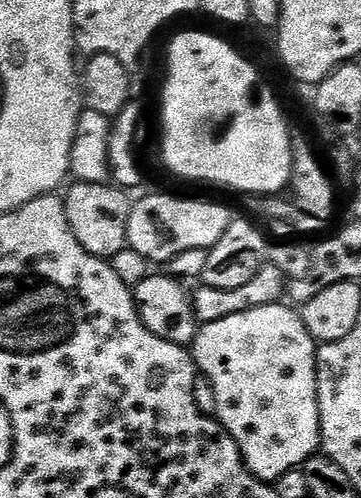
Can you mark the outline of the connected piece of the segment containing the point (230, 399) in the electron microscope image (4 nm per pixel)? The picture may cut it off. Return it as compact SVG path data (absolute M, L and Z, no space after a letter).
M279 302L253 308L220 322L202 324L192 345L197 371L210 381L216 394L216 419L242 451L246 469L258 480L277 482L284 474L301 469L309 456L319 451L322 422L318 401L319 345L301 315Z

